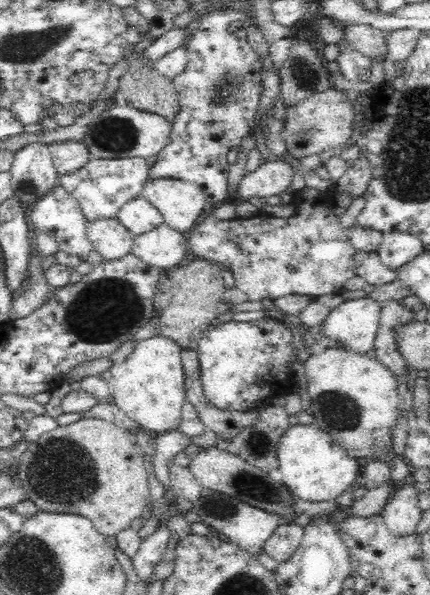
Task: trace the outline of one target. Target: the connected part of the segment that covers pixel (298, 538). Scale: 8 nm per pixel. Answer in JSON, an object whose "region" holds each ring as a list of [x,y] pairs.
{"region":[[[284,522],[265,542],[265,553],[277,562],[285,563],[296,552],[303,538],[303,522]]]}

